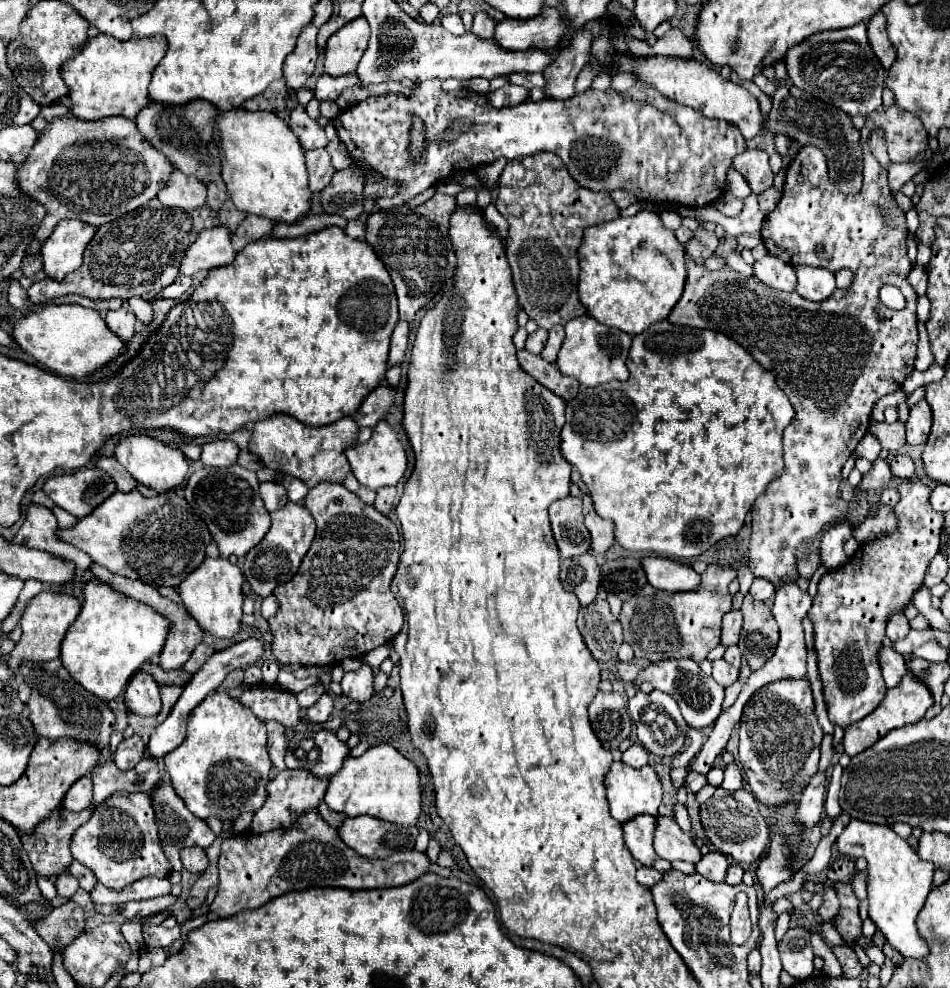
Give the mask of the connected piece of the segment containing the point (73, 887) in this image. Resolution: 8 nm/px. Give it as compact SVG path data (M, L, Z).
M63 874L63 876L59 876L59 880L55 882L55 886L57 886L57 894L59 894L59 896L71 898L71 896L77 892L79 882L77 882L77 878L73 878L71 874Z

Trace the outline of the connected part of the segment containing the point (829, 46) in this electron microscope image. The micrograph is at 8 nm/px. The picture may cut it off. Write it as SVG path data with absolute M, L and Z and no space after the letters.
M865 22L851 28L817 32L805 38L801 44L787 50L785 66L789 80L797 88L815 94L815 98L831 102L849 116L867 116L881 106L883 84L879 76L885 76L885 68L879 64L867 42Z

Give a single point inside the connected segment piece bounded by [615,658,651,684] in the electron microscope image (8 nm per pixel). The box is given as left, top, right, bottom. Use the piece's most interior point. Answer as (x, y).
(628, 672)

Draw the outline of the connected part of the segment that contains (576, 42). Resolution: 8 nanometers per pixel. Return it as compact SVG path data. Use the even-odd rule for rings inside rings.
M579 30L567 46L557 54L553 64L545 72L547 86L543 88L549 98L571 98L575 96L575 78L583 70L583 64L587 62L591 54L591 42L593 36L589 30Z

